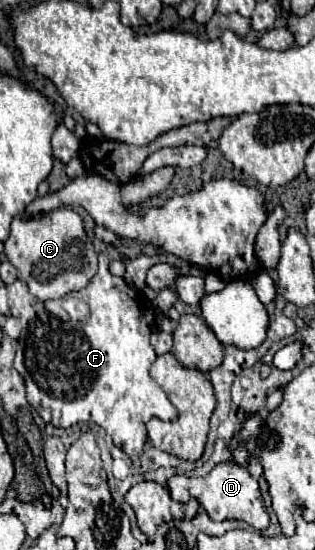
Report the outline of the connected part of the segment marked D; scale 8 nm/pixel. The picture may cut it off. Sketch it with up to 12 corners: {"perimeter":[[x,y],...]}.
{"perimeter":[[235,463],[167,481],[173,501],[195,497],[211,519],[269,527],[259,483]]}

